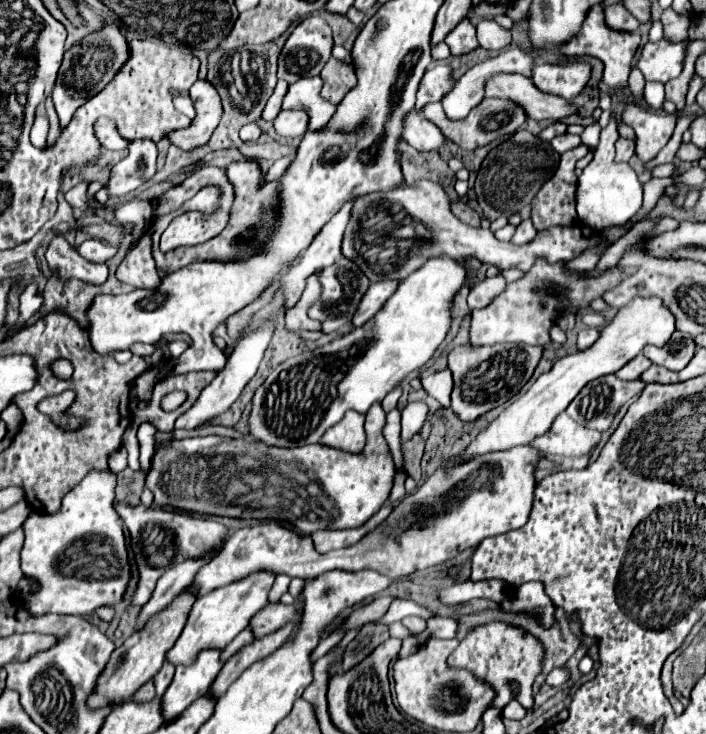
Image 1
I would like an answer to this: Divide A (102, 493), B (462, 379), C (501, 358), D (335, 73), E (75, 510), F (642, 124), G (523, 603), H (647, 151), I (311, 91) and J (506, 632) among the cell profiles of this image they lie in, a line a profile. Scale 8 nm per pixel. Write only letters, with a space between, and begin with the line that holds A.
A E
B C
D
F H
G
I
J

